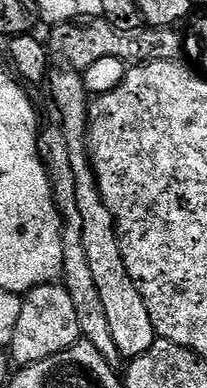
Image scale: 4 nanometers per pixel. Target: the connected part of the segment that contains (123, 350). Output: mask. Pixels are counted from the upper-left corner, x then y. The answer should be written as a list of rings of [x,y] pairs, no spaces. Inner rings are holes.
[[[61,70],[53,80],[53,100],[61,111],[59,125],[65,132],[70,146],[71,166],[74,170],[75,197],[78,198],[79,214],[83,218],[83,245],[86,247],[87,259],[91,266],[95,286],[106,308],[107,320],[115,346],[120,355],[132,358],[151,350],[151,346],[159,339],[157,331],[153,329],[151,314],[147,314],[147,306],[139,294],[139,290],[131,282],[127,274],[127,266],[123,262],[121,243],[117,241],[117,225],[111,210],[103,202],[101,190],[97,187],[97,174],[91,163],[91,152],[87,147],[87,133],[89,132],[89,105],[91,96],[85,93],[85,84],[78,73],[73,70]]]

